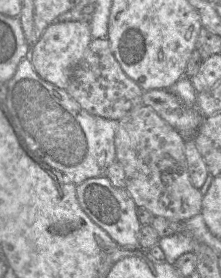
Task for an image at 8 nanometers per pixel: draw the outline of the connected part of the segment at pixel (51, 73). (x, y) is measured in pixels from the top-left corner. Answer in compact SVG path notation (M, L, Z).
M88 21L53 22L32 46L29 59L34 70L45 81L66 89L73 69L83 58L93 40Z

